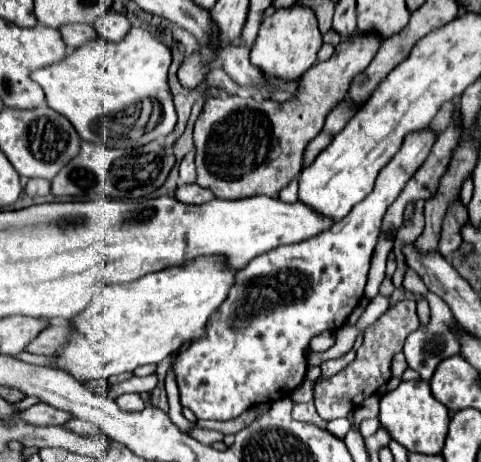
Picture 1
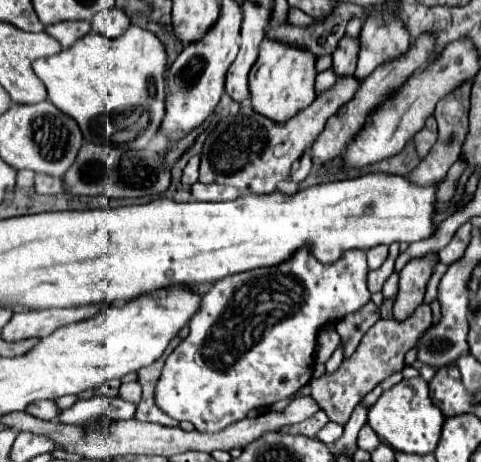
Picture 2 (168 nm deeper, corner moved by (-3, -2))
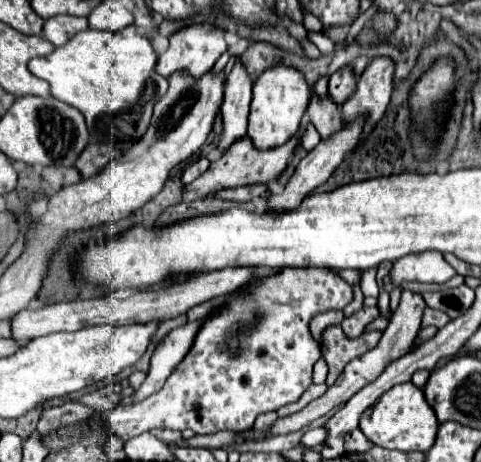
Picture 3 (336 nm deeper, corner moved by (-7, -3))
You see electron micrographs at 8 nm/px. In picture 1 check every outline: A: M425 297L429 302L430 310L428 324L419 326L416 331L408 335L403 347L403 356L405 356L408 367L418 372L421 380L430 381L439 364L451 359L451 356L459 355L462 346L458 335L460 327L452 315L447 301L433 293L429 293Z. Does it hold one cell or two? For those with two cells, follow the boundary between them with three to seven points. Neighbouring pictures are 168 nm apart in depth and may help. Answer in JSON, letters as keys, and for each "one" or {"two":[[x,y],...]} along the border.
{"A":"one"}

